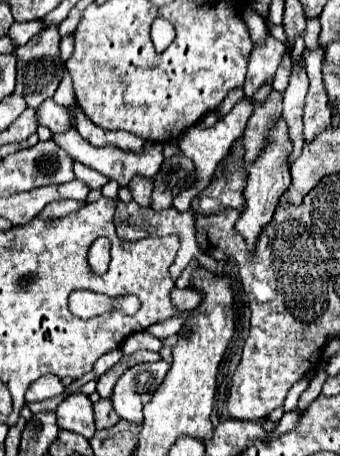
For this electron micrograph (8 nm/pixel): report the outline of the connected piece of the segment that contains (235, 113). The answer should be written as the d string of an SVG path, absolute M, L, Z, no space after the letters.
M244 96L244 98L242 98L224 118L220 118L218 124L214 124L212 128L202 128L202 126L198 126L198 124L194 124L192 128L188 128L188 130L182 134L182 138L178 140L178 146L180 146L180 150L184 152L184 156L192 158L192 162L194 162L194 166L196 166L196 182L194 182L192 188L188 188L188 190L180 192L180 196L176 196L176 200L174 200L172 206L174 206L178 212L188 212L188 210L190 210L190 202L192 202L192 198L196 196L196 192L200 192L200 190L210 182L210 178L212 178L216 166L220 164L220 160L228 154L228 150L230 150L230 146L234 144L234 140L242 136L242 132L244 132L244 128L246 128L246 122L248 122L248 116L252 116L252 100Z

